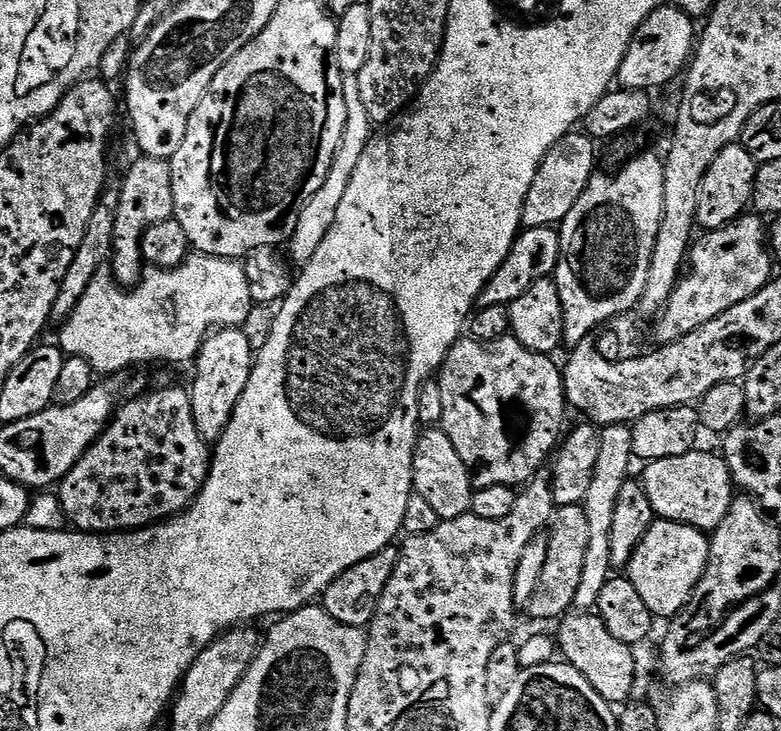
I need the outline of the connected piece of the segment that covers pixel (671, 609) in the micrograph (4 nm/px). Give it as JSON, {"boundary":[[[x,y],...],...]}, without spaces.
{"boundary":[[[653,519],[648,533],[628,559],[626,569],[626,579],[632,583],[634,590],[638,590],[653,617],[674,617],[686,607],[696,583],[694,565],[703,561],[709,545],[709,537],[699,528],[691,528],[673,520]]]}

